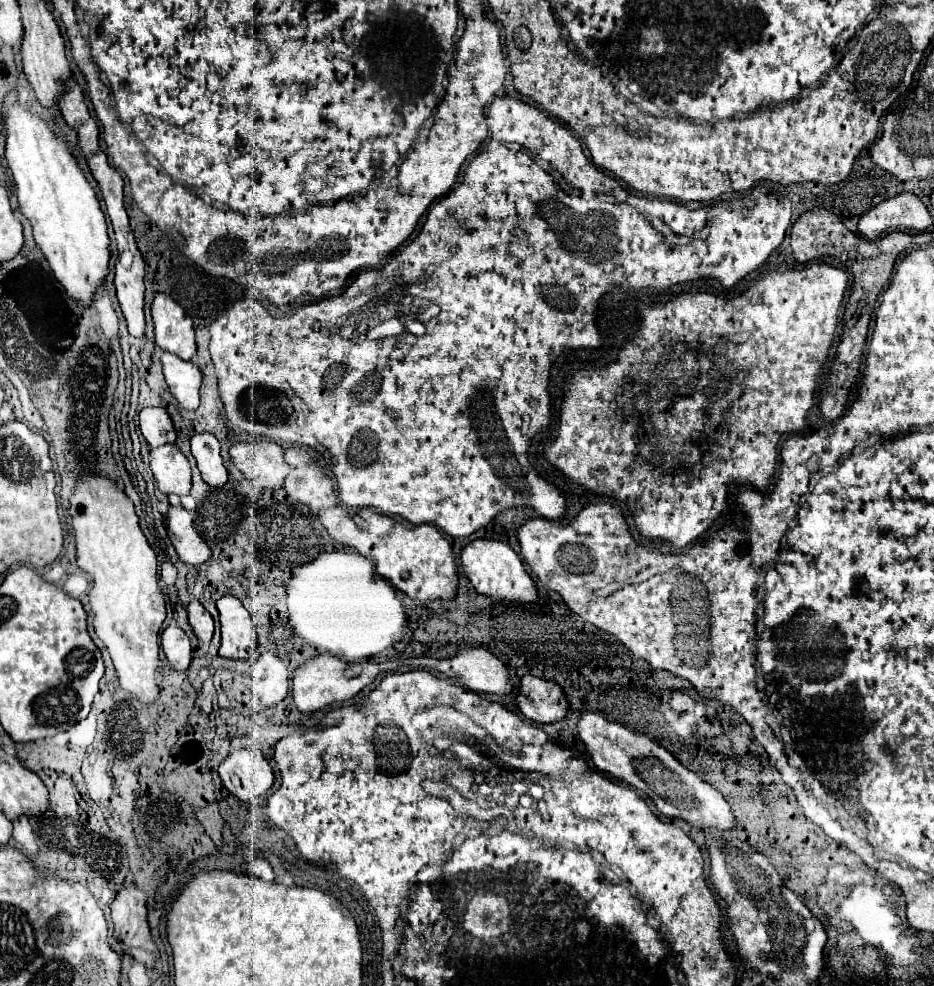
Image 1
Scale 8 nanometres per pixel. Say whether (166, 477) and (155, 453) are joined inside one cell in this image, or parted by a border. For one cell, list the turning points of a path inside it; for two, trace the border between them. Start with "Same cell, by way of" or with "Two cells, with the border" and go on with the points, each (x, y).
Same cell, by way of (161, 465)

